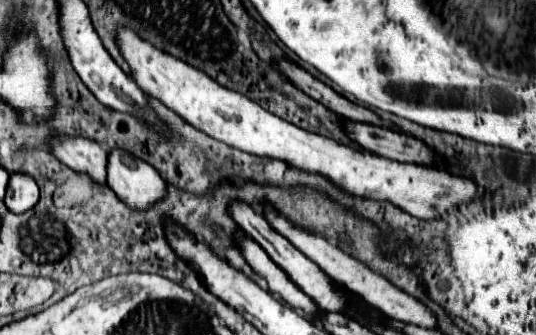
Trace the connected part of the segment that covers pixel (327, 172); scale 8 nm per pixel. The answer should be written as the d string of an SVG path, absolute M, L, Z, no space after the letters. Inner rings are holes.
M120 31L120 47L124 47L124 59L128 59L128 65L132 67L132 77L142 91L146 91L150 97L160 99L188 123L200 127L202 131L224 141L226 145L260 157L280 159L300 171L322 175L348 195L388 201L418 219L434 219L444 211L456 207L458 203L472 201L478 195L478 189L472 181L446 175L446 171L418 163L392 161L388 157L374 155L370 151L358 151L350 145L342 145L334 139L300 129L268 113L248 97L220 87L202 71L180 63L180 59L172 59L170 55L148 47L148 43L136 39L132 31Z

